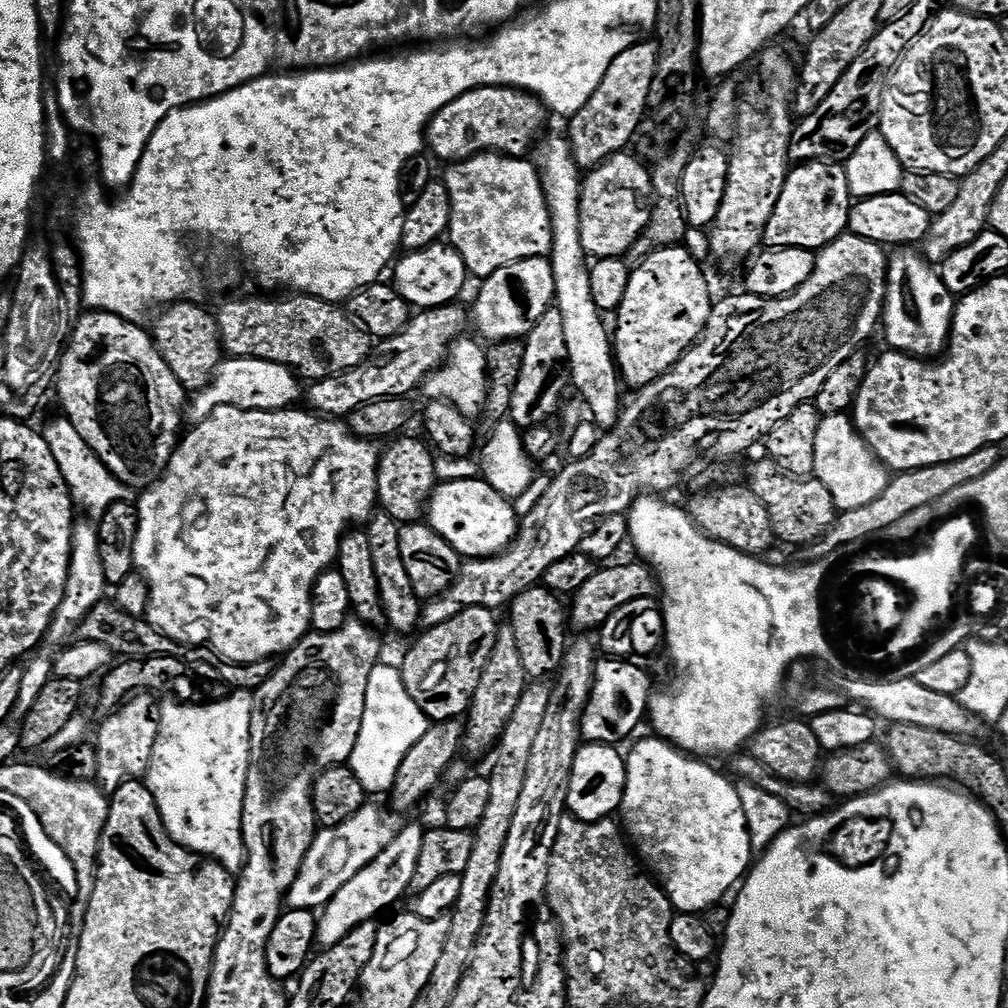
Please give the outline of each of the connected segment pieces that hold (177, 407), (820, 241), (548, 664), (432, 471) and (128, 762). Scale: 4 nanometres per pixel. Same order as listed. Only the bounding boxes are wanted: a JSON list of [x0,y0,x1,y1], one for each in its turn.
[[56,310,186,490],[762,160,854,250],[510,586,566,682],[376,434,438,526],[94,694,160,790]]

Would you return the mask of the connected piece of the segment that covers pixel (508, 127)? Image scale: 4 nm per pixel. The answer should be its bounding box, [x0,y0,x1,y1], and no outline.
[426,88,550,162]

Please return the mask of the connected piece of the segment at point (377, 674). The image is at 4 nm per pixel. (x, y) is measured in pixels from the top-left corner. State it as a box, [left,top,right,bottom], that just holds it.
[350,662,429,793]

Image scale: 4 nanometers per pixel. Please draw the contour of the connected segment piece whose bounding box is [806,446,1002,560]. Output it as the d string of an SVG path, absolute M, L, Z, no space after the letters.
M996 446L983 448L974 450L974 454L966 454L966 458L958 458L934 466L922 466L909 472L895 473L889 479L886 490L882 490L882 494L878 494L874 502L869 502L866 506L858 506L858 510L840 512L826 535L816 543L807 545L806 552L809 552L807 555L811 559L822 560L831 557L831 552L836 552L839 548L848 548L859 540L870 539L871 536L879 537L891 523L905 517L906 514L917 510L920 506L927 506L950 490L965 486L966 482L974 482L974 478L982 478L982 474L994 470L994 466L1002 458L1000 451L1001 449Z

